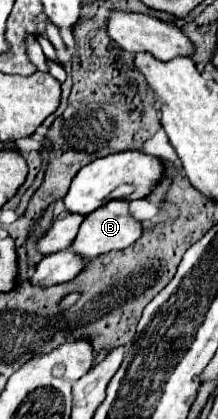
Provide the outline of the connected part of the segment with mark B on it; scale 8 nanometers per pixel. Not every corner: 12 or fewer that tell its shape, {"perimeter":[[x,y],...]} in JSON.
{"perimeter":[[126,200],[84,216],[70,248],[84,260],[142,234]]}

